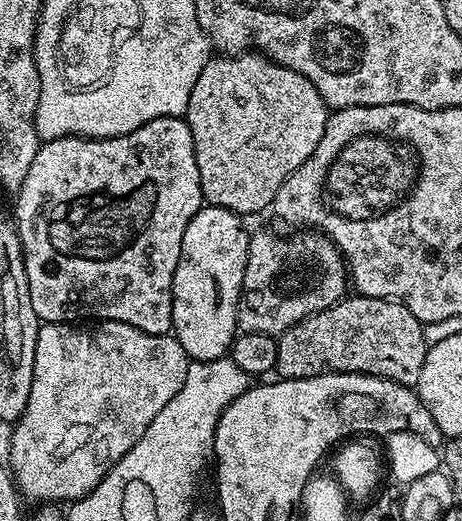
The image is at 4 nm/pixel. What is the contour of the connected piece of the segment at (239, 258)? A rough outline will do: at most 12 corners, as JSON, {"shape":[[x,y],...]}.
{"shape":[[204,204],[171,285],[171,330],[191,362],[235,341],[248,231]]}

